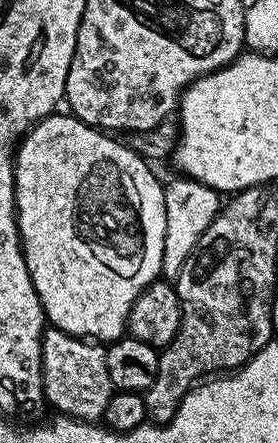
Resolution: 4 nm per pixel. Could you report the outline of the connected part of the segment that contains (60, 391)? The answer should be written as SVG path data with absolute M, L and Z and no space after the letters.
M50 326L41 336L41 376L45 403L53 406L54 412L68 415L71 419L100 420L115 390L105 353L106 348L100 342L68 335L66 331Z

